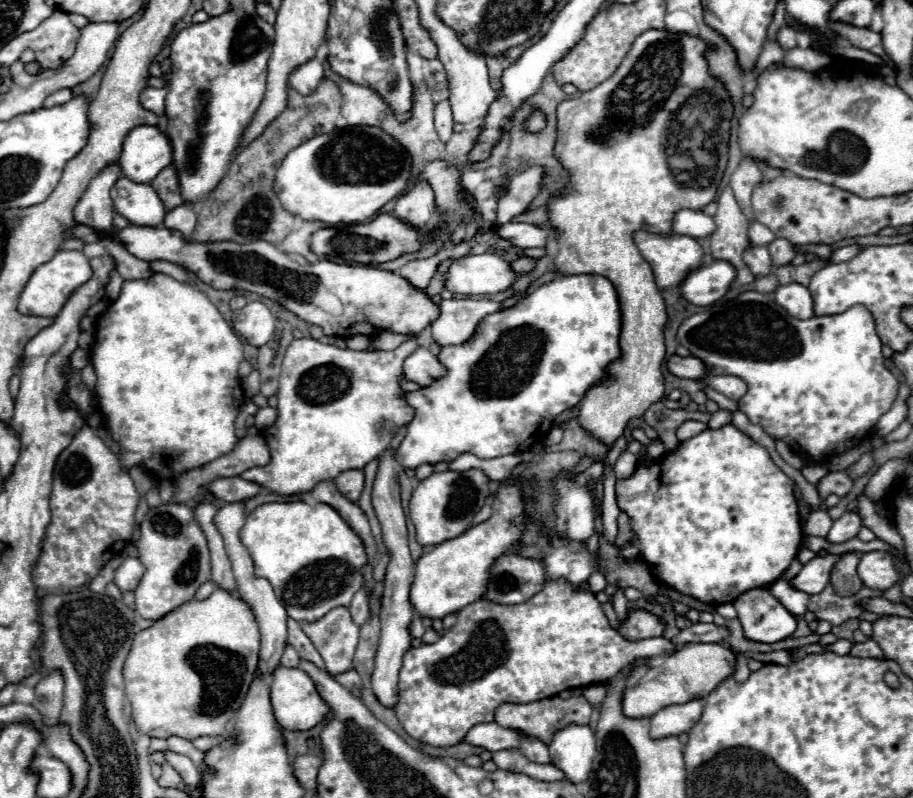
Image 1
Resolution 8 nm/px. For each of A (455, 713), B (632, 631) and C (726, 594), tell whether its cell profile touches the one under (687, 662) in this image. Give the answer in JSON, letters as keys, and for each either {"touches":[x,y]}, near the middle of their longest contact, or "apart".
{"A":{"touches":[669,655]},"B":"apart","C":"apart"}

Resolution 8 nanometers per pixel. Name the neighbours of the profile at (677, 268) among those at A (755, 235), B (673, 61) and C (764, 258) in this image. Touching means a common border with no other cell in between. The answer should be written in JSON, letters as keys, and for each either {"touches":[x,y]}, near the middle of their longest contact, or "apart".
{"A":"apart","B":{"touches":[643,256]},"C":"apart"}

